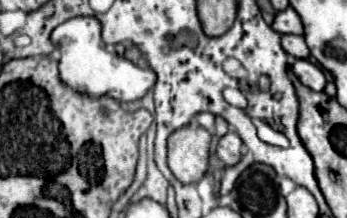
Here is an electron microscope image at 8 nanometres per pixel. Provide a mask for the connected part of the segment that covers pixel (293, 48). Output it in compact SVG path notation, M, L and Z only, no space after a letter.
M284 34L282 36L282 48L294 56L294 58L308 58L310 56L310 50L304 42L302 36L294 36L294 34Z

